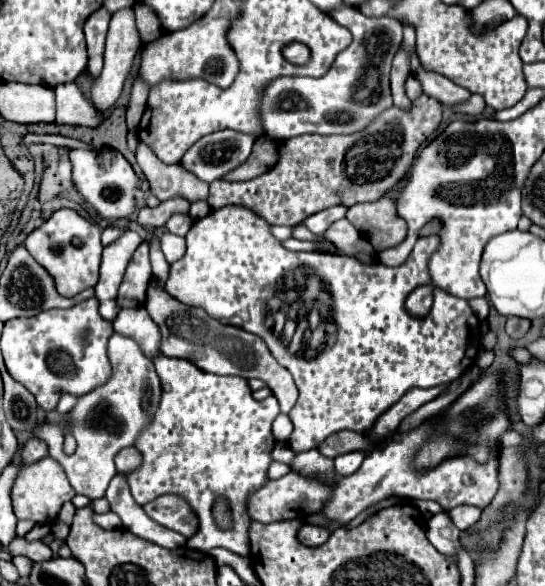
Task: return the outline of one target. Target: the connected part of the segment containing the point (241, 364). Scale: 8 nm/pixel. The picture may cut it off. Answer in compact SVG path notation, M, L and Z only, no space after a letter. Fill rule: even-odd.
M156 280L150 282L144 307L148 310L150 318L156 322L156 326L160 328L160 334L162 334L160 354L164 354L168 358L186 358L192 364L196 364L200 370L210 372L210 374L240 376L246 380L260 378L266 382L266 386L278 398L282 414L288 414L292 410L292 406L298 400L298 388L292 380L292 374L274 360L274 356L270 354L270 350L266 348L262 338L258 338L246 330L240 330L236 326L216 322L204 310L190 308L190 306L178 302L166 290L158 288Z

